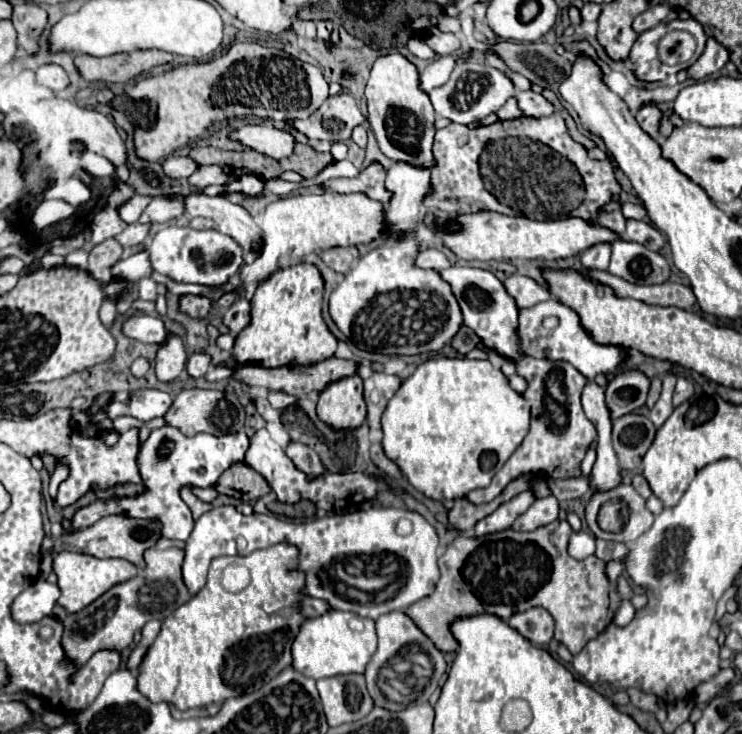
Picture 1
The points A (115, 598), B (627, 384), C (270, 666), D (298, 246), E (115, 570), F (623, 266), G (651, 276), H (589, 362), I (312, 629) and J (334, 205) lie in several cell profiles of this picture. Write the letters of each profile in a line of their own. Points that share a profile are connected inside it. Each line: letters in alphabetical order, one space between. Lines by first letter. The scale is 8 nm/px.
A
B
C
D J
E
F G
H
I

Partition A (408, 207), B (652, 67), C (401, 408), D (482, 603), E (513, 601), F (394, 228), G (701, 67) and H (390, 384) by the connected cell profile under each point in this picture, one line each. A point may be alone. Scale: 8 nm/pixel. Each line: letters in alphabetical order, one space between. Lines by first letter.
A F
B
C
D E
G
H

